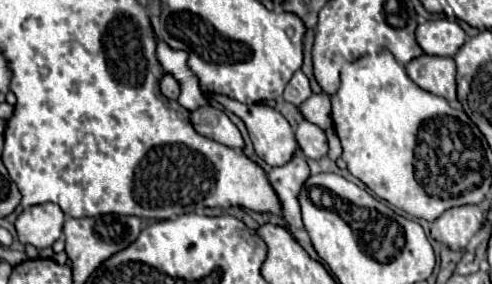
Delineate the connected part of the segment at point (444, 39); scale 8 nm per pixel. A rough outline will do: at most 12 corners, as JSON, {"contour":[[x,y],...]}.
{"contour":[[448,18],[426,20],[416,40],[426,54],[454,56],[466,32]]}

